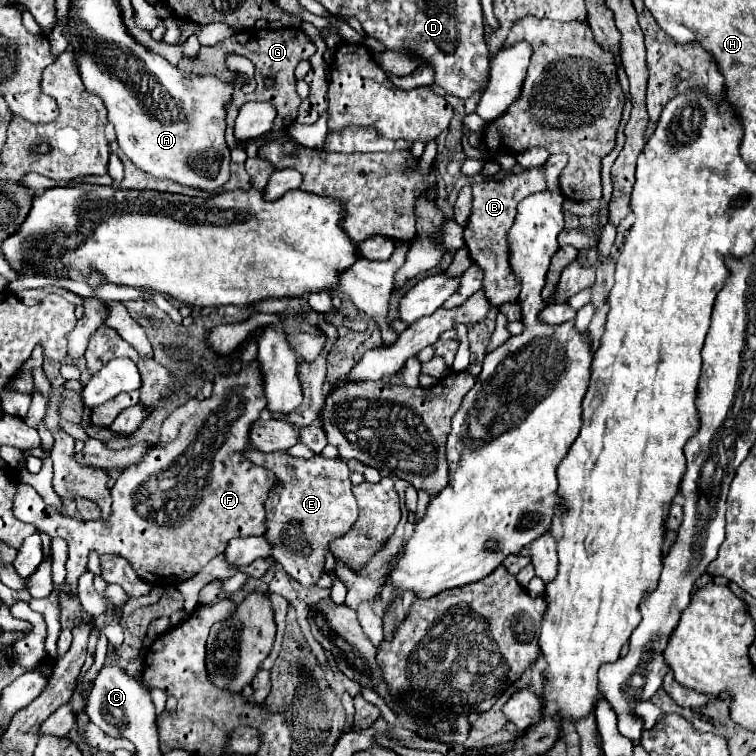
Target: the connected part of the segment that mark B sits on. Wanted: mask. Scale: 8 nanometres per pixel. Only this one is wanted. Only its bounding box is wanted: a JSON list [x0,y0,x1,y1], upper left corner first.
[465,167,545,307]

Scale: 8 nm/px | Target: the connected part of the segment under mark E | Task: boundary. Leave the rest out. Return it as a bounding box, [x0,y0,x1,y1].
[243,449,357,585]

